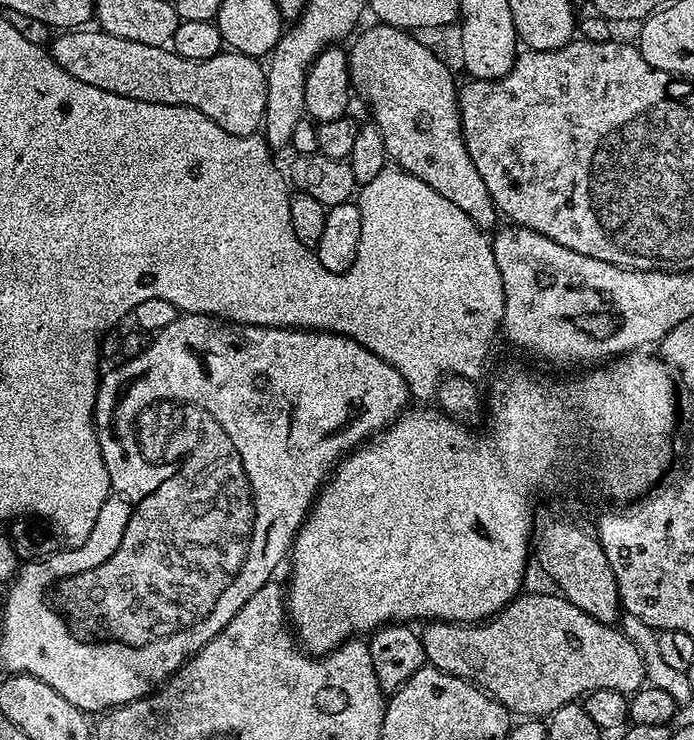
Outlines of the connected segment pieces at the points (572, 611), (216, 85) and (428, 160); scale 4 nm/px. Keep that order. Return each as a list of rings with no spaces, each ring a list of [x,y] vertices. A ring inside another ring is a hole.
[[[528,592],[517,595],[515,600],[503,608],[502,611],[496,613],[487,622],[477,622],[475,624],[454,624],[443,620],[433,620],[425,623],[419,629],[420,641],[424,647],[424,659],[431,667],[454,674],[463,680],[469,680],[471,684],[488,693],[507,708],[509,713],[520,715],[520,718],[547,718],[551,716],[554,710],[558,710],[562,706],[579,701],[594,690],[618,690],[625,694],[631,694],[645,683],[644,667],[642,666],[642,658],[638,656],[638,650],[634,650],[634,642],[630,642],[630,638],[626,638],[619,627],[610,624],[600,624],[594,618],[590,618],[590,614],[586,614],[582,610],[578,610],[578,606],[574,606],[574,602],[570,602],[559,594],[548,592]]]
[[[64,30],[60,36],[51,41],[50,55],[66,74],[74,74],[78,82],[86,82],[86,86],[98,86],[98,90],[106,90],[110,94],[118,94],[122,98],[134,98],[138,102],[154,102],[155,104],[181,104],[187,108],[198,110],[210,118],[226,134],[235,136],[251,136],[263,125],[266,110],[266,68],[257,57],[247,56],[241,52],[222,50],[214,58],[206,58],[202,62],[193,62],[164,46],[146,46],[142,42],[130,42],[130,38],[118,38],[103,30]]]
[[[384,23],[373,25],[361,31],[347,49],[348,78],[372,107],[370,120],[382,134],[389,161],[426,182],[430,190],[438,190],[480,229],[495,229],[498,209],[464,145],[458,83],[451,70],[422,41],[415,40],[415,35]]]

